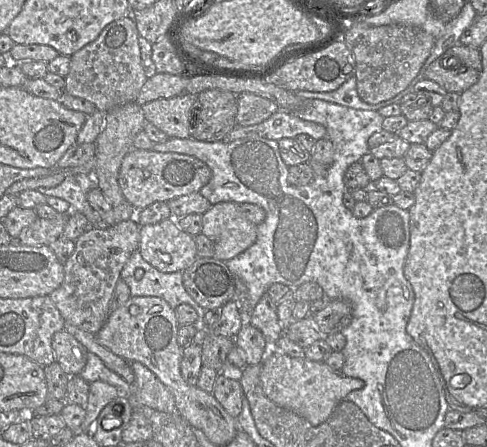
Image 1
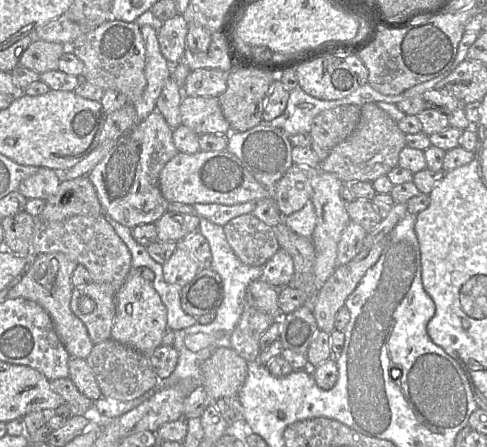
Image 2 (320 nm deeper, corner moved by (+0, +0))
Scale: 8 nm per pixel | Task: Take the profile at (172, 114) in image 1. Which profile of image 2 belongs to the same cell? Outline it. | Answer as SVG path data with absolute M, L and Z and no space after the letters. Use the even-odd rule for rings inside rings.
M184 96L180 103L180 117L181 125L198 135L228 135L231 132L217 97Z

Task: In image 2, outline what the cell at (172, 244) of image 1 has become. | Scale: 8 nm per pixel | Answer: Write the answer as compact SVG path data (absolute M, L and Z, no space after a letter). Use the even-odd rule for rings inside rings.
M180 244L171 257L162 264L162 268L164 281L180 288L189 283L199 271L195 259Z

